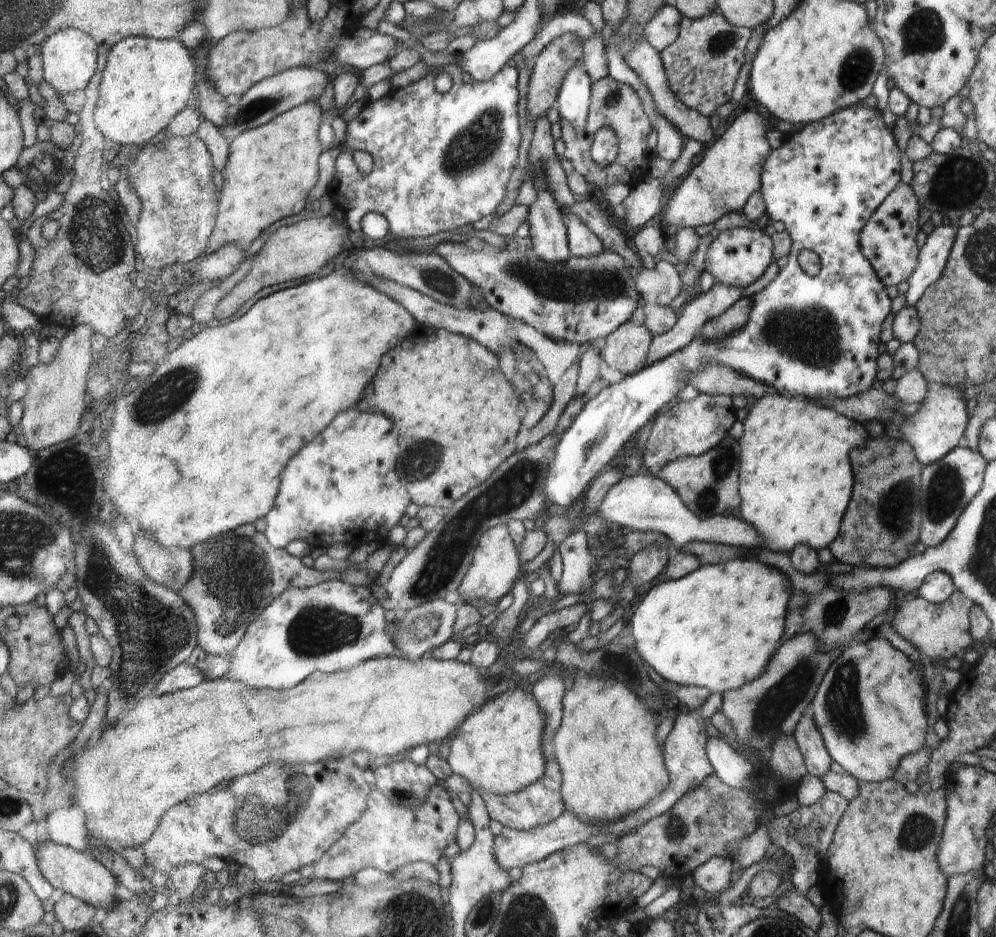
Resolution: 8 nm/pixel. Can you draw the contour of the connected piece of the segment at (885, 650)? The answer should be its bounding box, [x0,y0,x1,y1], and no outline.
[808,636,928,783]

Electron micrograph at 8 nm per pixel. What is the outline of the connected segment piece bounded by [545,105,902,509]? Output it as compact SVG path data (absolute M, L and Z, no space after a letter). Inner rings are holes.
M854 105L836 111L826 119L808 123L795 134L786 136L782 145L766 157L762 172L762 193L766 213L780 220L791 238L788 263L762 291L752 296L749 319L722 339L704 340L700 336L661 361L642 367L620 383L603 388L594 398L583 403L573 423L561 434L555 457L549 466L545 493L550 506L567 509L594 481L598 472L610 464L622 447L678 392L707 365L722 365L744 376L772 387L776 393L804 399L846 398L870 389L876 378L876 358L880 328L890 314L890 298L878 273L862 253L859 236L882 200L900 184L900 150L892 132L882 122L879 108ZM804 248L815 250L821 269L817 277L806 274L798 265L798 254Z

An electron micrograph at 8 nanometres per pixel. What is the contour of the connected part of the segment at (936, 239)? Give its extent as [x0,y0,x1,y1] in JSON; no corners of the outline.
[905,221,957,307]

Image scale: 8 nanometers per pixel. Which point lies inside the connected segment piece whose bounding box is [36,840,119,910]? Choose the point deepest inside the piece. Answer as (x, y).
(78, 873)

